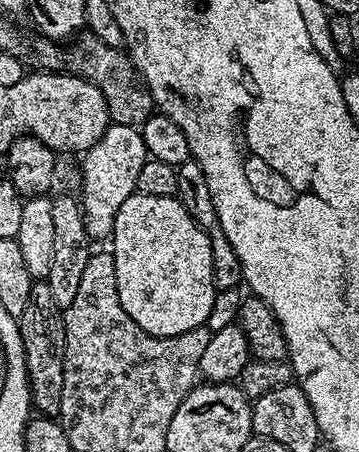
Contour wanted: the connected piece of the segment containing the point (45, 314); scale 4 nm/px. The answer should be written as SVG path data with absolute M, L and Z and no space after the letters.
M35 282L24 312L16 320L25 349L26 380L29 385L31 406L41 415L57 418L63 395L63 349L66 332L63 327L63 310L55 301L47 282Z

